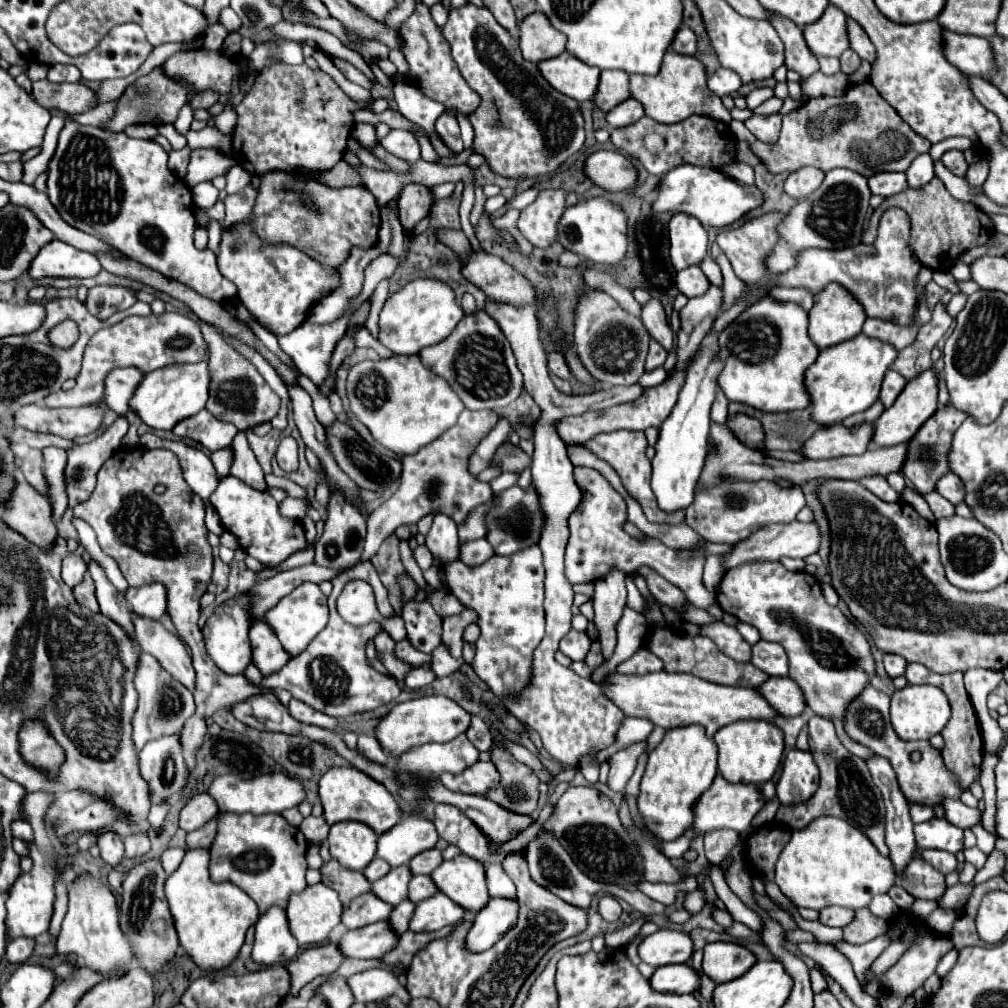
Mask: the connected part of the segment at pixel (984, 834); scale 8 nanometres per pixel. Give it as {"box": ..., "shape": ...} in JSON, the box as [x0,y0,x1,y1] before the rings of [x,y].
{"box":[972,825,996,853],"shape":[[[982,825],[974,827],[972,831],[974,831],[976,839],[978,839],[978,849],[980,849],[980,851],[984,851],[984,853],[990,853],[990,851],[994,849],[994,843],[996,843],[994,835],[990,835]]]}

